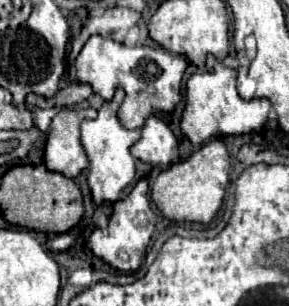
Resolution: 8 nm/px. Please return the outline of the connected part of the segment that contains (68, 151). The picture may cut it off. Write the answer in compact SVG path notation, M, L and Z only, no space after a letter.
M64 108L56 114L44 152L48 170L60 172L66 178L76 178L82 170L88 168L88 158L80 144L80 122L84 118L96 118L96 114L98 112L94 108Z

